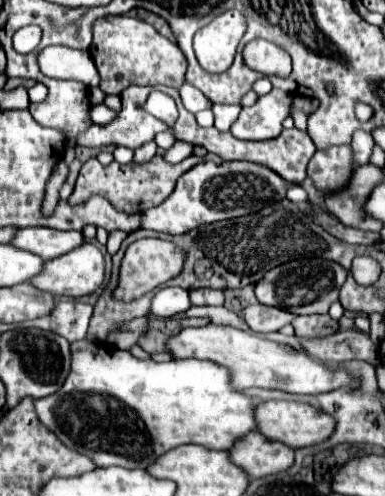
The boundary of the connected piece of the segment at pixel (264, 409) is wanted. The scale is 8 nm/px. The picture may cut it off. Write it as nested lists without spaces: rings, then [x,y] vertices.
[[[265,401],[255,407],[255,417],[257,417],[257,431],[273,441],[281,441],[287,447],[307,447],[321,443],[329,439],[333,433],[335,421],[331,415],[325,415],[323,411],[317,411],[317,407],[311,407],[307,403],[297,403],[297,401]]]

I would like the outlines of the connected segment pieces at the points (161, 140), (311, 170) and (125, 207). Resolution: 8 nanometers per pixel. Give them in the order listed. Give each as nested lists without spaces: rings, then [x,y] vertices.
[[[167,129],[167,131],[163,131],[163,133],[159,133],[159,135],[155,137],[155,143],[157,143],[161,149],[165,149],[165,151],[167,151],[175,141],[177,141],[177,137],[175,137],[173,129]]]
[[[349,145],[315,151],[315,155],[309,161],[307,175],[315,181],[315,185],[321,191],[337,191],[349,181],[349,175],[353,171],[351,159],[353,153]]]
[[[207,153],[205,157],[189,155],[187,159],[183,159],[177,165],[171,165],[161,155],[155,155],[147,163],[127,163],[127,165],[121,165],[121,163],[113,161],[111,165],[103,167],[95,157],[91,157],[81,167],[77,183],[75,183],[75,189],[73,189],[73,193],[71,193],[71,197],[67,201],[71,205],[79,205],[79,203],[85,203],[93,195],[101,195],[101,197],[109,199],[109,203],[113,203],[113,207],[117,207],[117,211],[123,211],[123,213],[143,213],[143,211],[155,207],[157,203],[161,203],[163,199],[167,199],[173,193],[173,187],[175,187],[177,179],[185,171],[189,171],[193,165],[197,165],[201,161],[213,161],[217,165],[223,163],[223,159],[219,155],[213,155],[213,153]]]

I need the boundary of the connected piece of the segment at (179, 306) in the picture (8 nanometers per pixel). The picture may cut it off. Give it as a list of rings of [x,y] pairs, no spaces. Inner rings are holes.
[[[165,287],[155,293],[151,303],[151,313],[157,317],[173,317],[179,313],[185,313],[191,307],[189,291],[181,287]]]

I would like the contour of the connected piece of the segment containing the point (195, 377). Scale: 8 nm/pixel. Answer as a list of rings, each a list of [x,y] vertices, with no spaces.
[[[89,339],[71,345],[71,371],[61,391],[45,399],[35,399],[37,417],[61,443],[93,459],[97,467],[119,465],[127,469],[145,469],[155,457],[185,443],[227,451],[239,437],[255,431],[255,405],[253,399],[229,385],[229,371],[217,363],[197,359],[155,363],[151,359],[137,359],[129,351],[121,351],[109,343]]]

